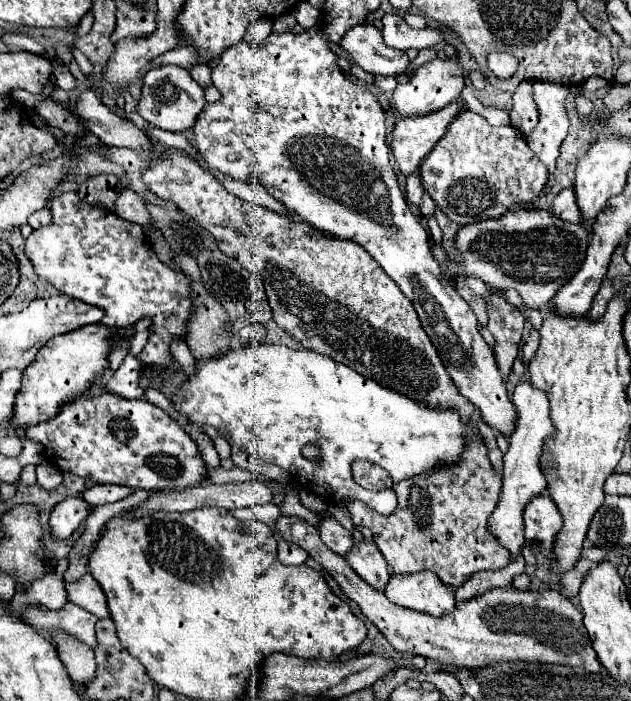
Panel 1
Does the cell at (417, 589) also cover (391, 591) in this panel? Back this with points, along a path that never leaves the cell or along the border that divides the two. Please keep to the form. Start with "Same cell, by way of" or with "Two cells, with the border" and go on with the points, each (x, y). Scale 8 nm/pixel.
Same cell, by way of (404, 588)

